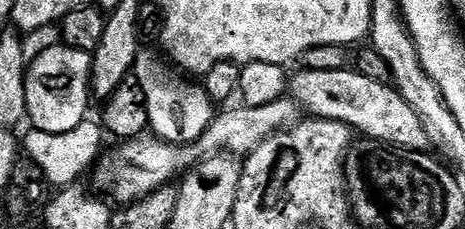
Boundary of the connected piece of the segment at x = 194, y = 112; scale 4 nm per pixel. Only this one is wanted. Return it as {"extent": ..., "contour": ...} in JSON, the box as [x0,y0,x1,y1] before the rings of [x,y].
{"extent":[132,52,215,145],"contour":[[[160,52],[157,53],[138,53],[132,71],[139,79],[143,92],[147,94],[149,129],[154,138],[169,141],[172,145],[192,145],[213,122],[215,103],[207,95],[204,84],[197,82],[196,85],[193,82],[196,80],[182,75]]]}

